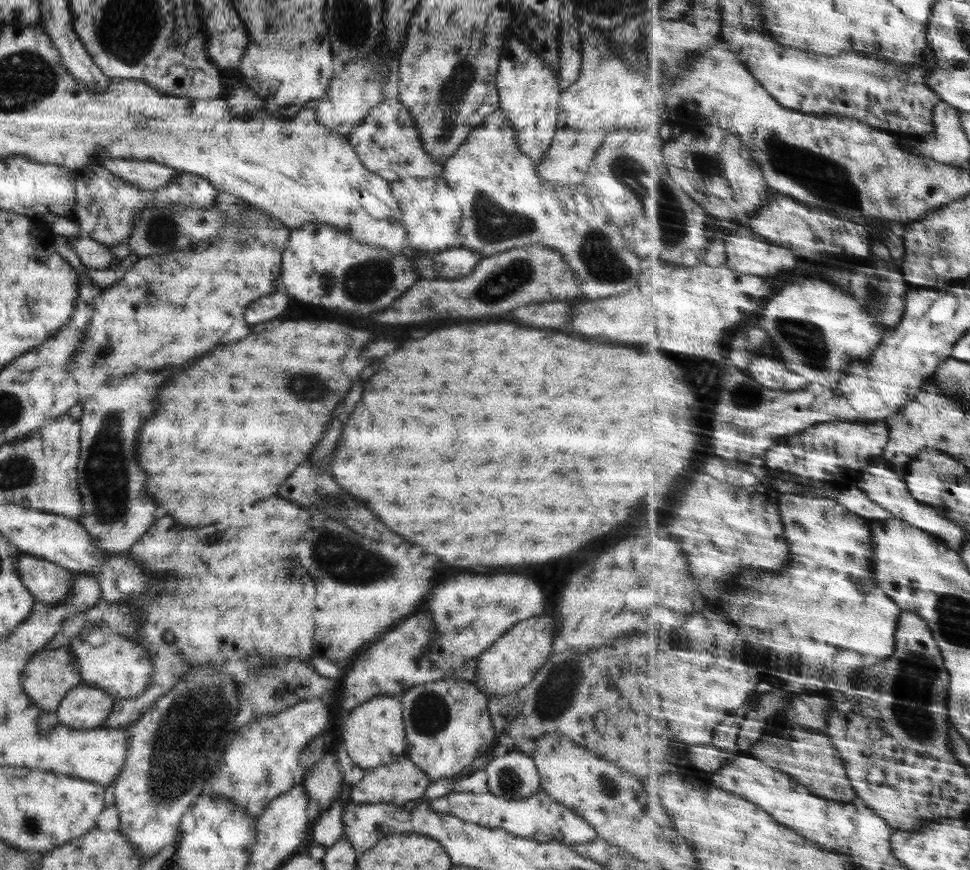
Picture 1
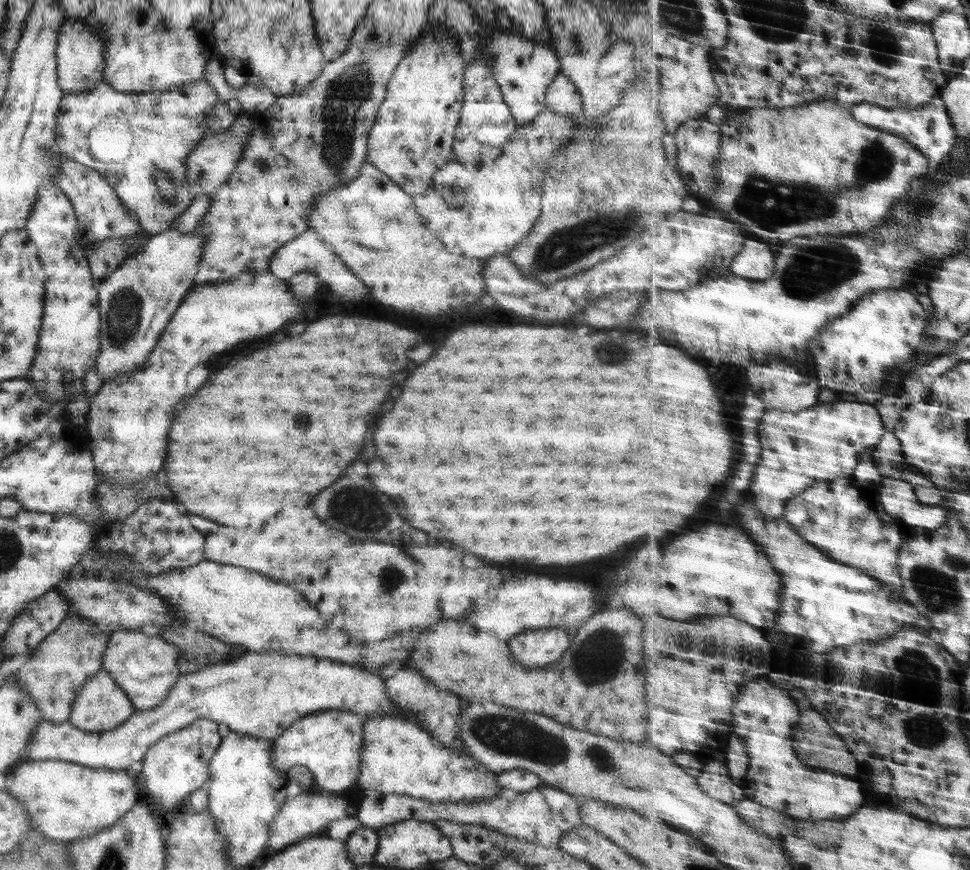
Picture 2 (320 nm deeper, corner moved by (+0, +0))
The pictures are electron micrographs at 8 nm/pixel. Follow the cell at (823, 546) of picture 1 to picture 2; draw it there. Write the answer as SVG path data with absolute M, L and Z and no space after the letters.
M852 477L835 480L824 480L809 487L799 496L792 498L785 507L785 519L797 528L797 532L811 544L819 547L825 554L835 560L841 560L853 568L861 569L871 576L885 580L889 588L897 588L897 594L903 590L902 576L897 560L900 559L899 550L904 542L903 525L894 519L885 509L877 492L866 492Z

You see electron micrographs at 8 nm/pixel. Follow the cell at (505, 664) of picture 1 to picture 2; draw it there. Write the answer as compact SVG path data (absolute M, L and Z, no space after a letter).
M561 628L527 630L509 640L509 652L525 667L545 666L559 660L570 645L571 635Z

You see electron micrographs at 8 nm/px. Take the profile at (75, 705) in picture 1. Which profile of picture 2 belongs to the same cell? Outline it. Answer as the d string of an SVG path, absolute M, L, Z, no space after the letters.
M99 669L77 691L67 721L70 726L84 732L106 732L121 725L133 714L133 711L132 704L117 686L113 677L109 676L108 672Z

